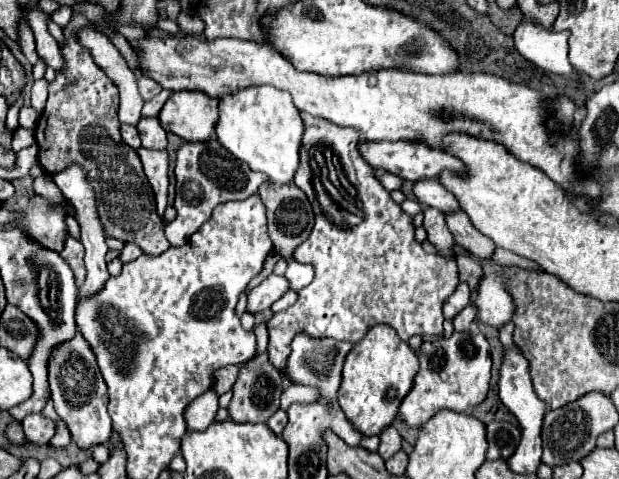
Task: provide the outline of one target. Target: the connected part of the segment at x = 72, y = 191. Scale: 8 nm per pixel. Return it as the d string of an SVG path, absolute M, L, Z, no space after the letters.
M70 164L66 170L58 172L58 174L50 174L50 178L54 180L54 184L60 188L60 192L64 194L64 198L74 206L74 218L80 226L80 232L82 232L82 244L86 248L86 254L84 254L84 262L86 262L86 270L88 270L88 276L86 276L86 282L84 286L78 290L78 296L92 296L96 294L104 282L108 280L108 270L106 270L106 252L108 252L108 246L106 246L106 236L104 236L104 226L98 218L98 208L96 208L96 194L92 190L92 186L86 182L86 172L82 170L82 166L78 164Z

